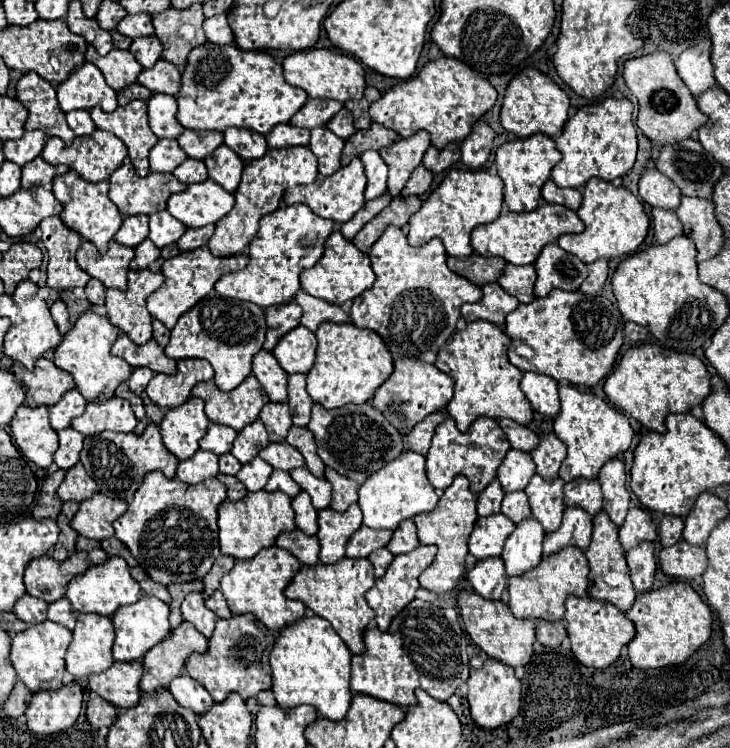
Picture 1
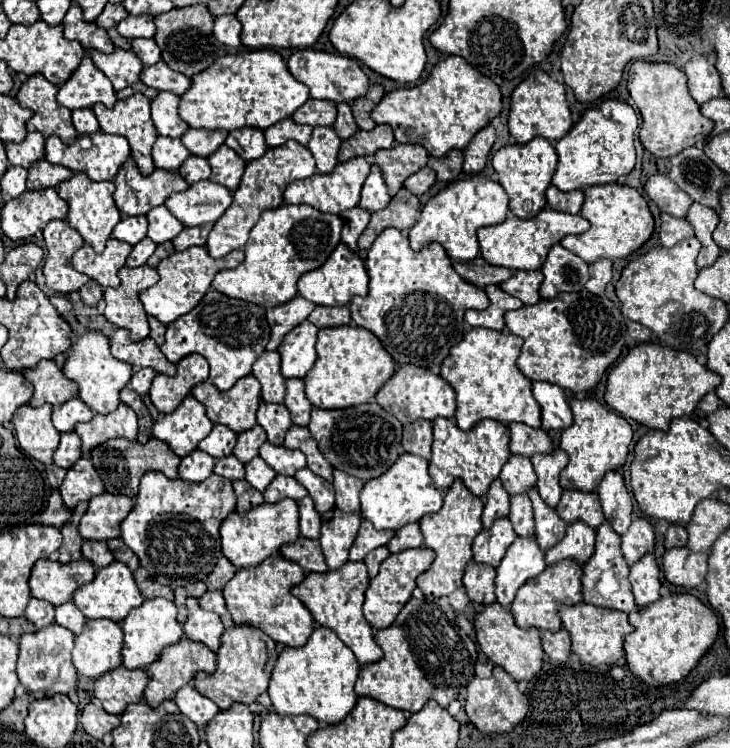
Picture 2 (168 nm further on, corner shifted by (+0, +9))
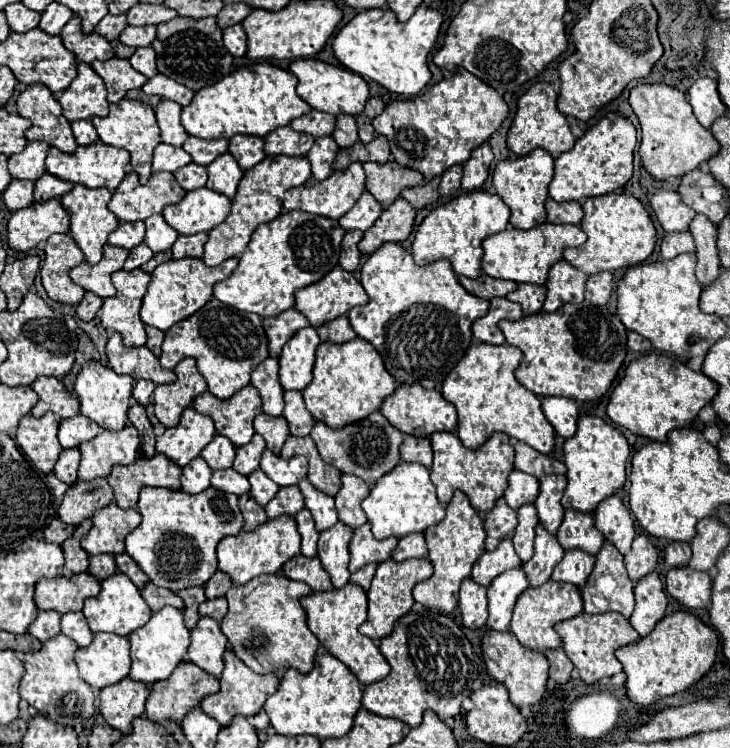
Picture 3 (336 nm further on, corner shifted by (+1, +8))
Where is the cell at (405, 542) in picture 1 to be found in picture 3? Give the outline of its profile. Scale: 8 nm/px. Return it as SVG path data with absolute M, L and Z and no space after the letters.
M406 535L398 541L396 551L392 553L394 561L406 561L406 559L424 559L428 555L428 547L424 541L424 535Z

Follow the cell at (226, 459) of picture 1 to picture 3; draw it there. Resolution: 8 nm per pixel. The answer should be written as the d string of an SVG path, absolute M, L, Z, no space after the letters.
M226 469L226 471L216 471L212 475L212 485L218 491L224 493L234 493L234 495L244 495L250 491L250 483L244 475L236 473L234 469Z

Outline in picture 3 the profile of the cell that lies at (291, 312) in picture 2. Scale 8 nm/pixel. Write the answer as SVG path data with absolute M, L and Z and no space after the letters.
M294 307L284 311L282 315L274 315L274 317L266 317L264 319L264 331L268 335L268 351L270 357L280 357L280 351L284 347L284 343L302 327L306 327L308 321L304 315L300 315Z

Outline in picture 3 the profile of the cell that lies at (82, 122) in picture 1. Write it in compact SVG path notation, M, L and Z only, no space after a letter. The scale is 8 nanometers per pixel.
M74 121L72 131L78 145L92 145L94 141L98 141L98 133L94 131L94 125L90 121Z

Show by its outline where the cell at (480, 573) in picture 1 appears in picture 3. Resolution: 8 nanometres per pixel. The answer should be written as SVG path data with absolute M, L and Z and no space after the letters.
M472 579L462 581L460 587L460 613L462 625L468 629L482 629L486 625L486 587L478 587Z

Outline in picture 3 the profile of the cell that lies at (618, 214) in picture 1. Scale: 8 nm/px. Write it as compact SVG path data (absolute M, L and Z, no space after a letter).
M610 193L594 199L586 199L584 203L584 219L580 223L582 231L588 235L586 243L578 249L566 249L564 259L584 271L586 275L602 273L602 271L618 271L624 267L638 265L646 261L656 245L656 229L644 205L626 193Z

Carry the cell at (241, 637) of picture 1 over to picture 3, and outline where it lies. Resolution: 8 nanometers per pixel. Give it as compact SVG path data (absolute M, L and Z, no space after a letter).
M226 651L224 655L224 671L220 677L220 691L206 697L200 703L200 709L210 715L212 719L216 719L220 723L220 727L228 727L234 715L242 715L242 717L252 717L256 713L260 713L260 709L264 707L266 699L278 691L278 677L274 673L270 675L256 675L254 671L250 671L232 651Z

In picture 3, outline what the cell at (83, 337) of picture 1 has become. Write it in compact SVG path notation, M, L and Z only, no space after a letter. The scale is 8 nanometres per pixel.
M90 361L90 365L82 367L74 385L74 391L80 401L80 415L96 421L100 427L108 431L120 431L128 421L128 405L132 397L132 387L134 387L134 379L130 375L128 377L118 375L110 367Z

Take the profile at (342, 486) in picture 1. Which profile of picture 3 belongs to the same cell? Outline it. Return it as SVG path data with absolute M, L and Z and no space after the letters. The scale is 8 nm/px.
M342 475L342 489L336 495L336 509L342 523L356 529L366 523L366 515L360 507L362 499L370 493L370 485L354 475Z

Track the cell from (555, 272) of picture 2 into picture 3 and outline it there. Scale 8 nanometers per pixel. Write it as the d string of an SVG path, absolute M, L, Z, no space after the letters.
M560 261L550 269L550 277L546 283L546 301L544 311L552 313L560 309L564 303L582 303L586 291L588 275L578 271L566 261Z

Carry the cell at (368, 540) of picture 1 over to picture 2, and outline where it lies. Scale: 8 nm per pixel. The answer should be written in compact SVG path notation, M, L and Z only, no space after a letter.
M363 520L359 534L349 550L349 560L363 560L371 550L385 546L393 538L393 534L395 534L393 530L375 530L371 522Z

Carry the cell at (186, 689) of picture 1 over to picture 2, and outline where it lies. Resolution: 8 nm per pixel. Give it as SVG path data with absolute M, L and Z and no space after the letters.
M193 684L183 686L183 690L179 690L179 694L175 694L175 704L197 726L205 726L219 712L215 702L209 702L209 698L199 696L199 692L193 688Z

